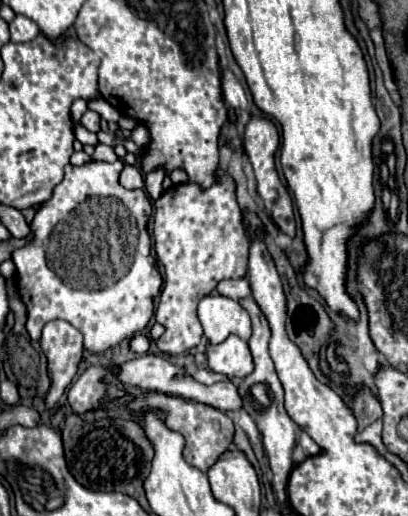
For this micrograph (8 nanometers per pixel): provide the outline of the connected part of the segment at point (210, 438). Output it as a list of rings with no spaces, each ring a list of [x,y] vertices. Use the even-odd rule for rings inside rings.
[[[149,393],[143,397],[135,397],[125,407],[129,411],[143,411],[143,409],[165,411],[167,427],[181,433],[187,441],[185,451],[183,451],[185,461],[201,471],[207,471],[219,459],[219,455],[223,451],[233,447],[233,421],[223,411],[219,411],[211,405],[203,405],[203,403],[195,403],[195,401],[187,401],[181,397],[171,397],[171,395],[163,395],[163,393]]]

